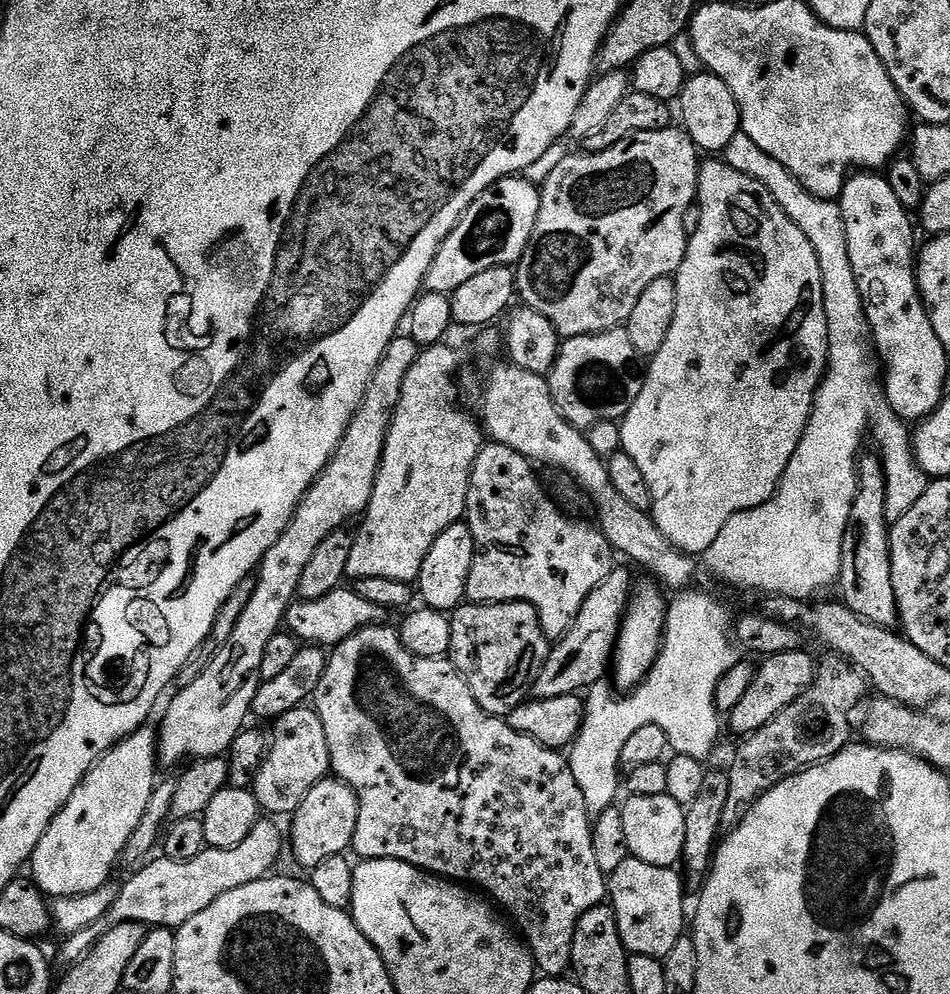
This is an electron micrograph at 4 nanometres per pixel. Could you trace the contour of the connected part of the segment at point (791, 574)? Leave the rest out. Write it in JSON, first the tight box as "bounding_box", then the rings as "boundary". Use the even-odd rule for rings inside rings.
{"bounding_box":[706,130,929,601],"boundary":[[[741,130],[726,146],[723,159],[734,170],[742,170],[742,174],[754,176],[782,206],[782,210],[810,238],[810,246],[814,246],[814,254],[818,254],[818,266],[822,270],[822,298],[826,310],[826,326],[828,327],[828,367],[824,377],[820,379],[820,388],[812,403],[812,413],[808,419],[806,430],[802,434],[802,442],[798,442],[798,450],[794,450],[794,458],[790,458],[790,466],[786,466],[784,476],[776,493],[766,503],[749,512],[734,514],[722,526],[722,534],[714,538],[714,546],[706,553],[708,568],[720,580],[733,584],[736,588],[749,588],[752,592],[764,592],[773,596],[792,596],[796,600],[811,601],[815,592],[837,583],[840,578],[840,567],[844,557],[844,535],[850,522],[850,510],[856,497],[856,461],[861,455],[860,443],[868,432],[868,427],[876,431],[876,440],[880,443],[879,455],[884,461],[884,473],[888,479],[888,518],[894,522],[922,498],[928,489],[929,477],[916,465],[916,454],[912,450],[910,428],[897,416],[888,404],[882,383],[882,365],[872,343],[872,333],[868,330],[868,319],[864,313],[862,294],[858,290],[858,282],[854,282],[854,269],[850,267],[850,246],[846,246],[846,226],[842,218],[842,210],[836,200],[823,200],[798,182],[782,162],[770,158],[766,150],[762,150],[744,131]]]}

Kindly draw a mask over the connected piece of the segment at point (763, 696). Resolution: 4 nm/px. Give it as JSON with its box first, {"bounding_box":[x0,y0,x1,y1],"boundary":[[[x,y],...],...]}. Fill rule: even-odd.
{"bounding_box":[727,650,817,738],"boundary":[[[807,650],[763,657],[762,663],[756,669],[754,682],[750,684],[750,690],[746,690],[746,695],[738,702],[738,706],[727,713],[727,727],[729,724],[740,738],[747,738],[753,732],[762,730],[766,722],[774,722],[774,718],[778,718],[778,714],[786,710],[786,706],[793,704],[810,687],[816,678],[817,667],[817,661],[812,661]]]}

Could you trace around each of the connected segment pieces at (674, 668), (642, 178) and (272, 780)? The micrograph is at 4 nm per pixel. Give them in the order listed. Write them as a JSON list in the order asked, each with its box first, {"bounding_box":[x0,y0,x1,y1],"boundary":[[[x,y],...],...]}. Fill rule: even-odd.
[{"bounding_box":[570,590,738,817],"boundary":[[[680,590],[673,595],[676,597],[671,597],[664,627],[664,645],[660,648],[650,674],[644,677],[638,687],[631,689],[627,694],[621,694],[614,687],[613,681],[605,678],[587,689],[584,721],[575,742],[570,746],[570,763],[574,782],[578,782],[582,798],[586,798],[586,806],[593,817],[601,816],[607,808],[617,803],[616,796],[612,793],[612,783],[615,782],[616,772],[618,773],[620,768],[622,746],[626,746],[630,734],[642,730],[642,726],[662,726],[662,730],[666,730],[669,749],[678,756],[689,756],[701,762],[708,762],[716,748],[722,720],[716,710],[714,694],[722,674],[726,674],[726,670],[730,670],[730,666],[734,666],[738,659],[738,648],[734,643],[734,616],[732,618],[722,601],[696,591]]]},{"bounding_box":[514,126,702,338],"boundary":[[[676,126],[649,132],[635,132],[622,138],[622,142],[614,142],[614,146],[601,152],[581,150],[577,156],[575,153],[562,158],[562,162],[558,162],[558,166],[554,166],[550,178],[546,178],[540,188],[538,220],[524,251],[524,256],[514,268],[516,290],[523,307],[534,309],[538,314],[542,314],[542,318],[550,318],[550,322],[564,338],[592,336],[595,332],[608,332],[612,328],[627,325],[630,314],[634,314],[634,305],[638,303],[638,298],[642,298],[646,286],[650,286],[650,282],[663,276],[675,277],[676,271],[682,266],[690,239],[683,226],[683,218],[686,210],[695,205],[698,200],[696,187],[700,181],[701,163],[702,153],[696,143],[688,137],[687,132]]]},{"bounding_box":[254,706,331,818],"boundary":[[[301,706],[290,710],[271,725],[268,753],[254,785],[256,800],[265,813],[276,818],[287,817],[295,812],[302,798],[314,790],[317,782],[329,775],[331,767],[326,730],[315,707]]]}]

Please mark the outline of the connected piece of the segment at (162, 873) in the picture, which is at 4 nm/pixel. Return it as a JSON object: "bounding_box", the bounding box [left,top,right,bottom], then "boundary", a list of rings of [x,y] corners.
{"bounding_box":[60,818,286,966],"boundary":[[[261,818],[256,821],[254,830],[246,834],[243,842],[233,848],[205,847],[196,858],[190,861],[174,861],[167,858],[149,859],[141,863],[140,868],[128,881],[119,887],[114,906],[106,910],[98,922],[86,926],[86,930],[78,930],[78,934],[63,937],[64,945],[60,948],[60,956],[68,966],[79,964],[92,947],[104,937],[114,926],[119,924],[142,924],[159,926],[173,930],[181,928],[194,914],[202,914],[210,902],[222,898],[230,890],[238,890],[238,886],[246,886],[250,882],[258,882],[273,871],[272,868],[286,852],[286,836],[280,833],[277,821],[272,818]]]}

